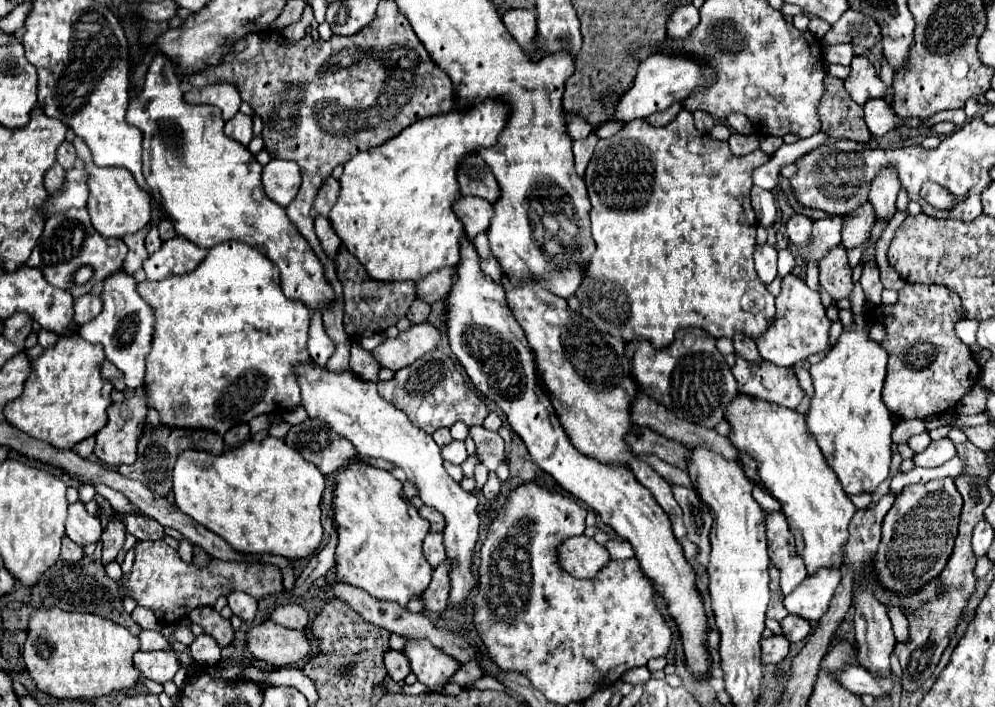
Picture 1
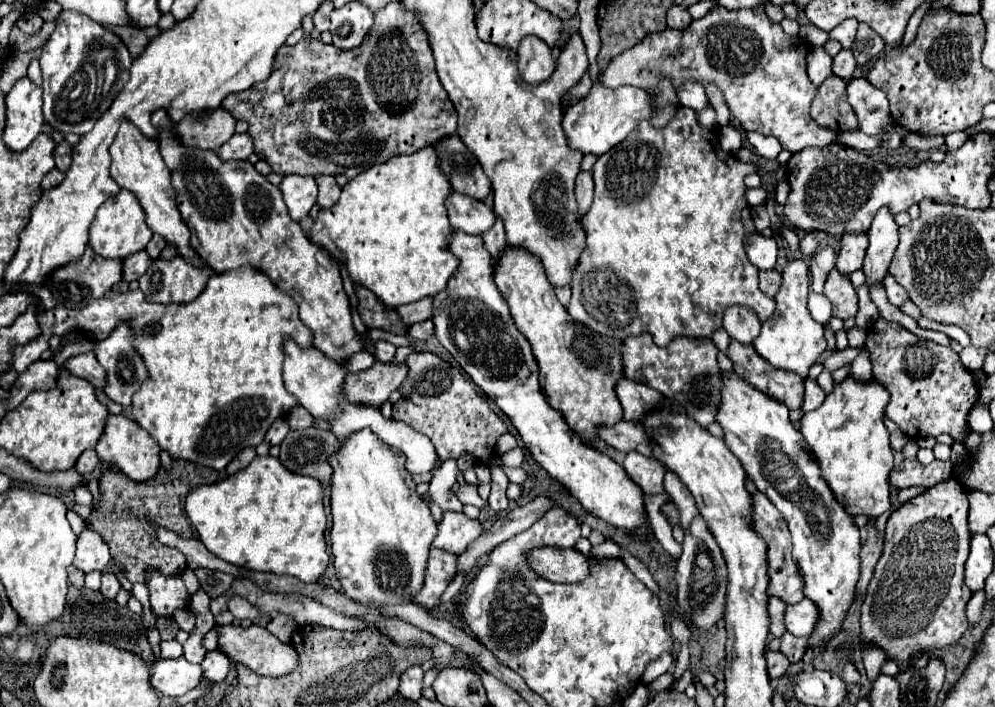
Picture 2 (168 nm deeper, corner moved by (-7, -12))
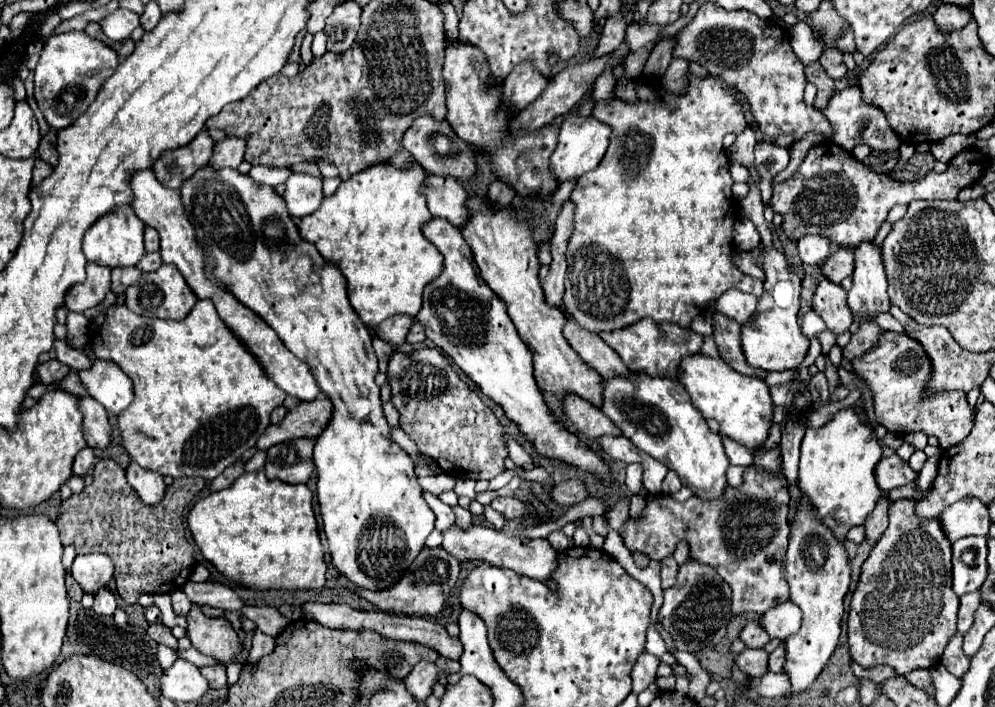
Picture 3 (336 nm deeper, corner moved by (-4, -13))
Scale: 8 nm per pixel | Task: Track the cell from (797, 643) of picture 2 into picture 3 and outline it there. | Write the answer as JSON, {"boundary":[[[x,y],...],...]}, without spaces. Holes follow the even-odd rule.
{"boundary":[[[780,644],[770,656],[768,656],[768,672],[780,672],[782,664],[784,664],[784,646]]]}

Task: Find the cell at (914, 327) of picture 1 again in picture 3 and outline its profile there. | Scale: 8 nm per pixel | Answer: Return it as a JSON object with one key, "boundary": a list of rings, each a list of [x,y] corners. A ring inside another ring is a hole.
{"boundary":[[[884,332],[870,352],[852,360],[852,366],[870,388],[876,420],[886,430],[896,434],[924,432],[928,436],[936,436],[942,450],[960,444],[970,434],[974,424],[974,410],[968,406],[964,392],[944,392],[932,396],[930,400],[920,400],[920,390],[924,388],[932,368],[924,348],[908,334]]]}

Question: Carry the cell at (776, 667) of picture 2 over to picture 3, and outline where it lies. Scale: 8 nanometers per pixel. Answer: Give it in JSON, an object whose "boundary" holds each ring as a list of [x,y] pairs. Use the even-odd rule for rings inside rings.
{"boundary":[[[744,650],[738,656],[734,656],[734,664],[752,678],[760,678],[768,672],[768,654],[764,650]]]}

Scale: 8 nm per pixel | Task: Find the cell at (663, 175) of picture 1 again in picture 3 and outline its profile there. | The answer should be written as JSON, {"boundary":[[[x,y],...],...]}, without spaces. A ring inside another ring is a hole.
{"boundary":[[[688,72],[686,78],[688,78],[688,88],[684,94],[674,94],[674,92],[664,90],[660,80],[656,80],[656,78],[642,78],[636,82],[638,100],[634,104],[624,102],[620,98],[612,98],[612,100],[600,100],[600,104],[596,104],[592,110],[592,116],[596,120],[600,120],[612,128],[612,136],[610,136],[610,146],[608,146],[604,160],[598,164],[596,170],[580,176],[580,180],[576,182],[576,186],[570,194],[570,200],[574,204],[574,230],[568,240],[568,270],[566,270],[566,308],[576,318],[576,322],[590,332],[618,330],[618,328],[634,324],[642,318],[652,318],[656,322],[672,322],[682,328],[688,328],[690,320],[700,314],[700,306],[702,306],[702,310],[708,308],[710,300],[716,300],[730,288],[750,292],[754,296],[762,296],[762,292],[764,292],[762,280],[746,276],[738,268],[732,266],[732,252],[734,252],[732,228],[738,218],[738,204],[730,190],[732,178],[728,172],[728,154],[722,146],[722,138],[724,138],[724,134],[730,134],[730,132],[738,134],[746,128],[744,108],[742,108],[740,100],[736,98],[736,94],[728,92],[726,86],[718,78],[714,78],[714,76],[700,78],[700,76],[694,76],[692,72]]]}

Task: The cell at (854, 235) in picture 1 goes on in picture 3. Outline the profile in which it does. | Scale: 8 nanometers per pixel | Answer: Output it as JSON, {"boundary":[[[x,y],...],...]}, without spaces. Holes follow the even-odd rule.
{"boundary":[[[836,248],[834,254],[820,266],[820,272],[834,284],[840,284],[844,278],[854,272],[854,252],[848,248]]]}

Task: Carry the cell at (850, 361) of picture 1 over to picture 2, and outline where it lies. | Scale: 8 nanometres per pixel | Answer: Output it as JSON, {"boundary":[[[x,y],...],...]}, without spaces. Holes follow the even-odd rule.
{"boundary":[[[845,377],[841,383],[835,383],[833,391],[827,393],[823,405],[815,411],[809,411],[801,417],[801,435],[807,441],[813,457],[817,459],[823,479],[829,483],[831,491],[835,493],[837,501],[847,509],[851,515],[871,515],[879,517],[885,513],[889,503],[889,473],[893,469],[893,451],[889,447],[889,431],[883,423],[885,407],[889,403],[889,391],[875,379],[871,381],[857,381],[853,377]]]}

